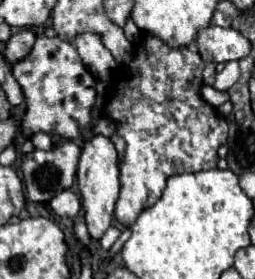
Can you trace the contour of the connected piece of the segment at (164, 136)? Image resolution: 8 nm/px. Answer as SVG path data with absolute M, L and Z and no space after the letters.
M144 36L138 44L136 58L128 64L128 74L124 78L116 78L110 102L106 104L106 116L112 120L116 118L116 134L112 142L116 150L120 150L120 198L116 202L114 216L120 224L132 226L140 212L146 206L152 206L164 192L166 180L174 174L182 172L198 172L208 162L212 168L216 166L218 146L226 142L228 124L218 112L202 100L200 86L202 86L202 70L204 62L198 52L190 52L188 48L170 48L156 36Z

